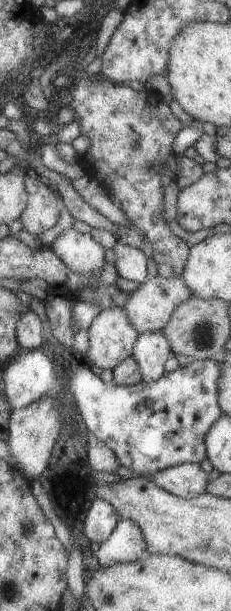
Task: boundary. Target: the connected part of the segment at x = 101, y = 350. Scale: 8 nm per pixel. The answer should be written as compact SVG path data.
M114 306L101 310L92 320L88 333L88 348L79 359L93 371L114 369L132 355L138 332L126 320L124 308Z

